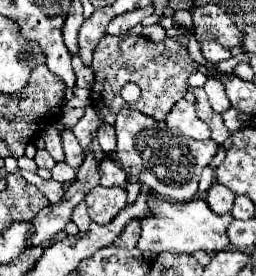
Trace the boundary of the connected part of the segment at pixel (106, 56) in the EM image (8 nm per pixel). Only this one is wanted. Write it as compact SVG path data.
M134 34L102 36L94 48L94 60L92 60L92 70L96 76L96 82L92 86L92 104L100 110L104 122L114 126L118 112L124 108L120 90L126 82L134 82L140 86L142 96L136 104L132 104L132 108L156 120L164 120L166 114L172 110L172 106L180 98L184 98L188 90L188 76L198 70L196 66L198 64L188 56L188 48L178 44L176 38L150 42L144 36L134 36Z

